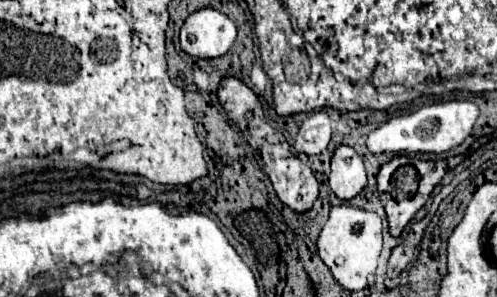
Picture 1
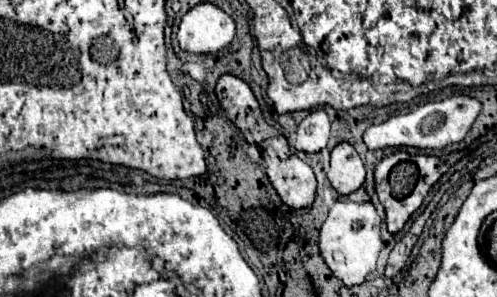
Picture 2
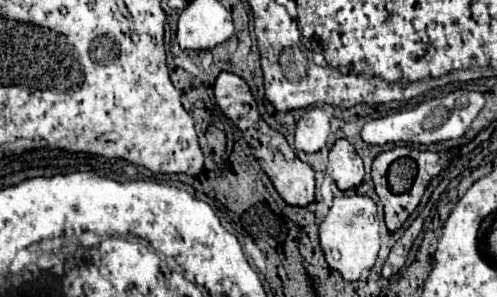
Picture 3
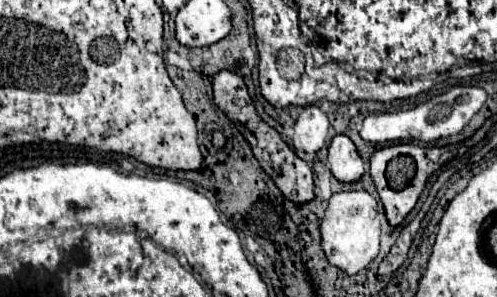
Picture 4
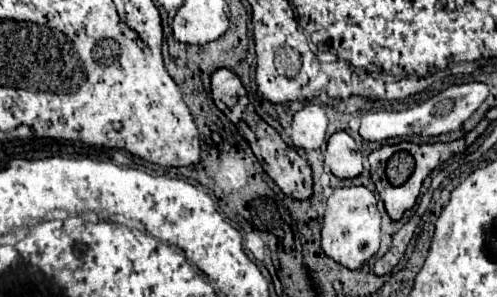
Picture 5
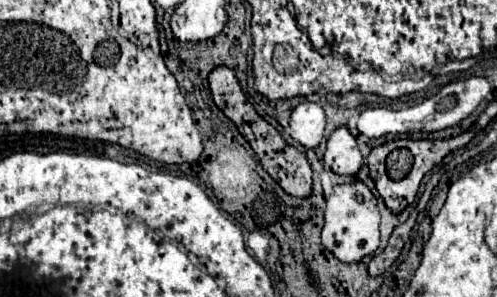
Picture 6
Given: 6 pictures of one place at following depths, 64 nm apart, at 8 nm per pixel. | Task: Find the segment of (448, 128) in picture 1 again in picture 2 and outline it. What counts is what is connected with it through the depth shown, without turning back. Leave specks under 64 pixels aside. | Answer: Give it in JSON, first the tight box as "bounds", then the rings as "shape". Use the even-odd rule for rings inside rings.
{"bounds":[364,96,480,150],"shape":[[[450,96],[442,102],[428,102],[418,106],[416,110],[400,116],[392,116],[382,124],[374,124],[364,132],[364,144],[370,150],[384,150],[384,148],[402,148],[412,146],[420,150],[442,150],[454,142],[462,142],[468,134],[470,126],[474,124],[476,116],[480,114],[480,102],[470,96]]]}

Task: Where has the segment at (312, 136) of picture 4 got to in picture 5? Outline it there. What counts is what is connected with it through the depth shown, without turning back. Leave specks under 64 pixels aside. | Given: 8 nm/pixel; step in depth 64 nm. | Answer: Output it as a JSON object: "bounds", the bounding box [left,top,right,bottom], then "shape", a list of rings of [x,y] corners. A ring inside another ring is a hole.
{"bounds":[292,104,328,150],"shape":[[[306,104],[300,112],[294,114],[292,122],[292,142],[296,148],[318,150],[324,144],[328,128],[328,118],[322,106]]]}

